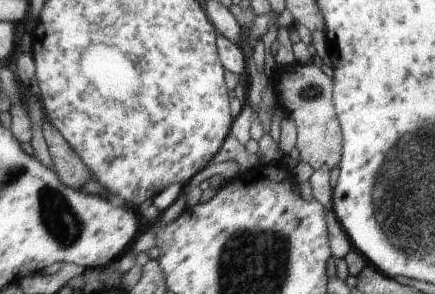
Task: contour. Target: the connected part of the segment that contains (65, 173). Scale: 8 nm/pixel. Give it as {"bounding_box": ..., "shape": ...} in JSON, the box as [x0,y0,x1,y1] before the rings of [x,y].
{"bounding_box":[42,116,92,190],"shape":[[[46,116],[42,122],[42,134],[46,139],[61,182],[74,190],[81,189],[92,177],[91,170],[88,170],[88,166],[84,164],[80,155],[76,154],[72,145]]]}

